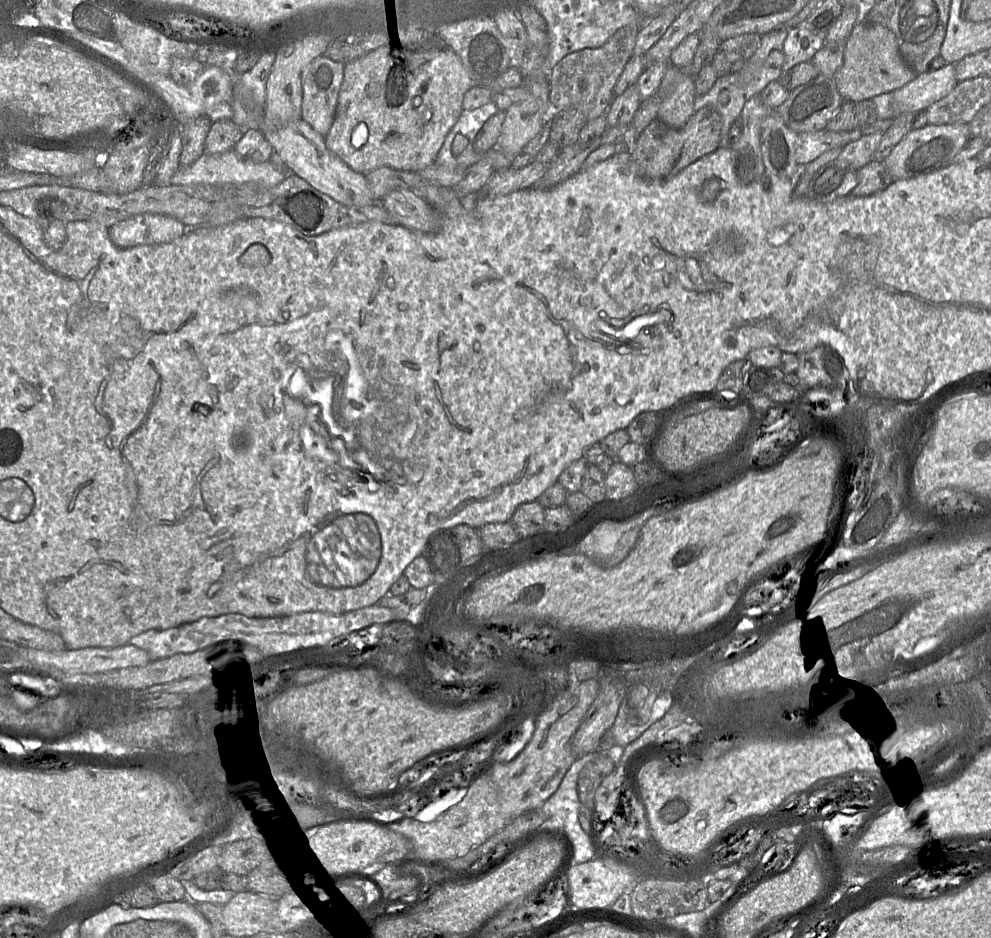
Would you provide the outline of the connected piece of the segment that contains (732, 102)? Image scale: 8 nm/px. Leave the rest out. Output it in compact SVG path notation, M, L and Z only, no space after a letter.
M782 26L762 35L760 45L748 63L739 71L729 73L727 75L718 76L712 88L704 95L696 95L694 101L694 111L704 106L714 107L721 116L721 140L719 147L729 147L728 139L729 130L733 122L741 115L745 103L753 96L758 95L772 81L778 80L782 75L781 68L764 67L763 62L773 50L782 51L784 41L788 35L790 28Z

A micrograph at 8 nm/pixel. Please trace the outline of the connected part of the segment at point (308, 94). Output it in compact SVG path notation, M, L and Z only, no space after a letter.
M323 55L302 72L301 119L324 138L335 116L343 74L344 64Z

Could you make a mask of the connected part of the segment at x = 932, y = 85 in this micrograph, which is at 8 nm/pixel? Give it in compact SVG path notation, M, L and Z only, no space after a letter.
M955 64L918 74L912 81L892 92L896 115L918 113L946 97L958 84Z

